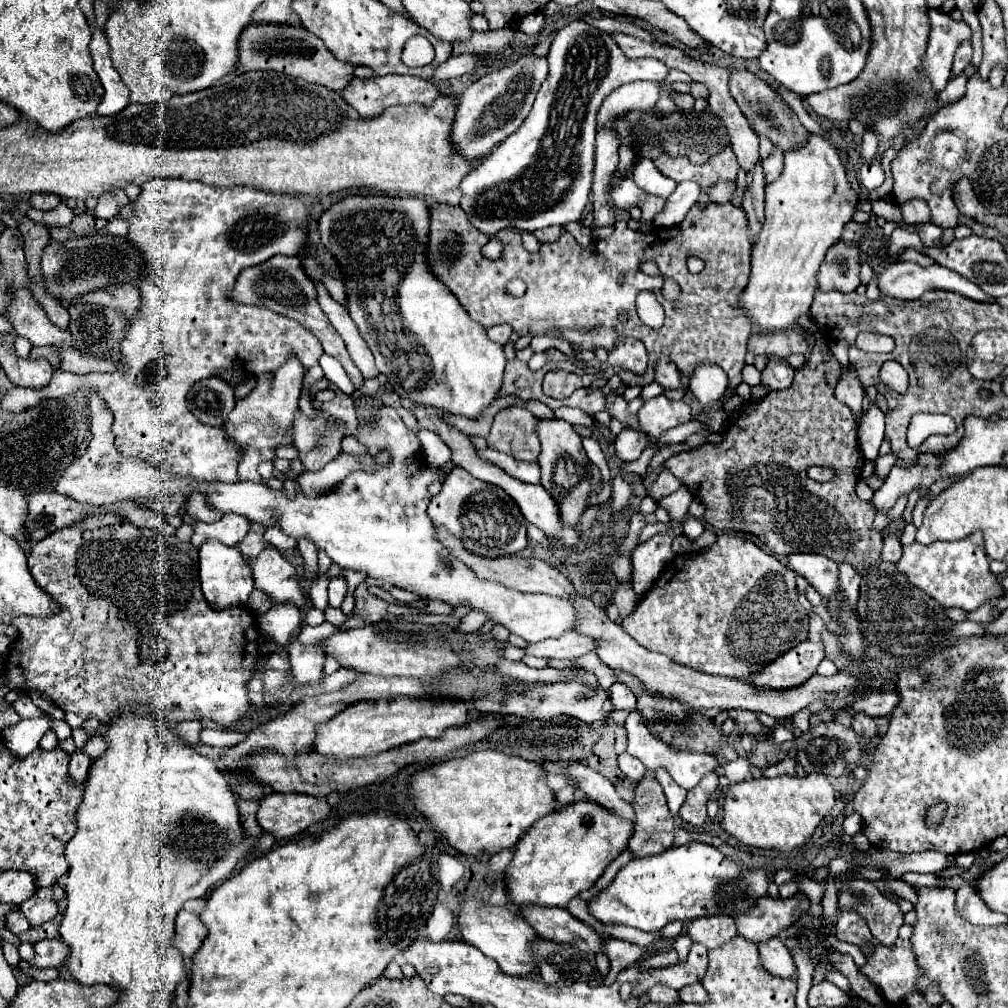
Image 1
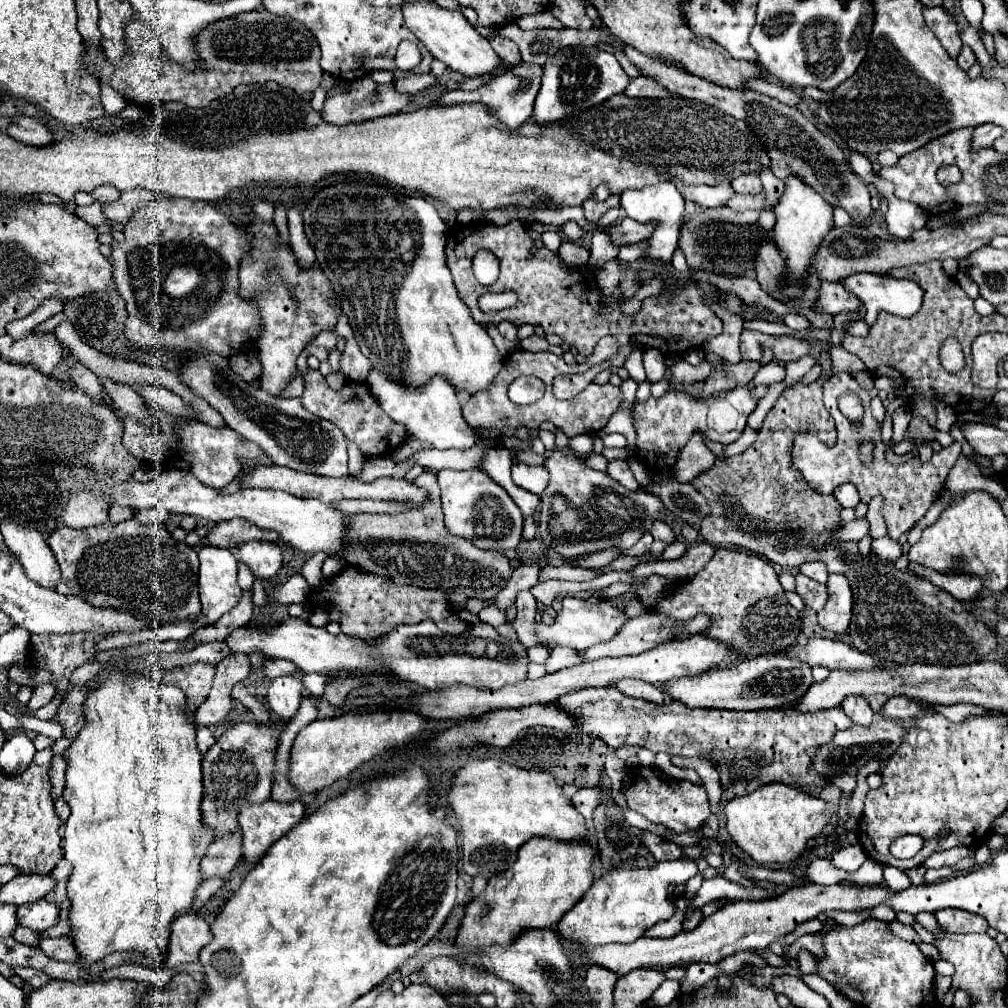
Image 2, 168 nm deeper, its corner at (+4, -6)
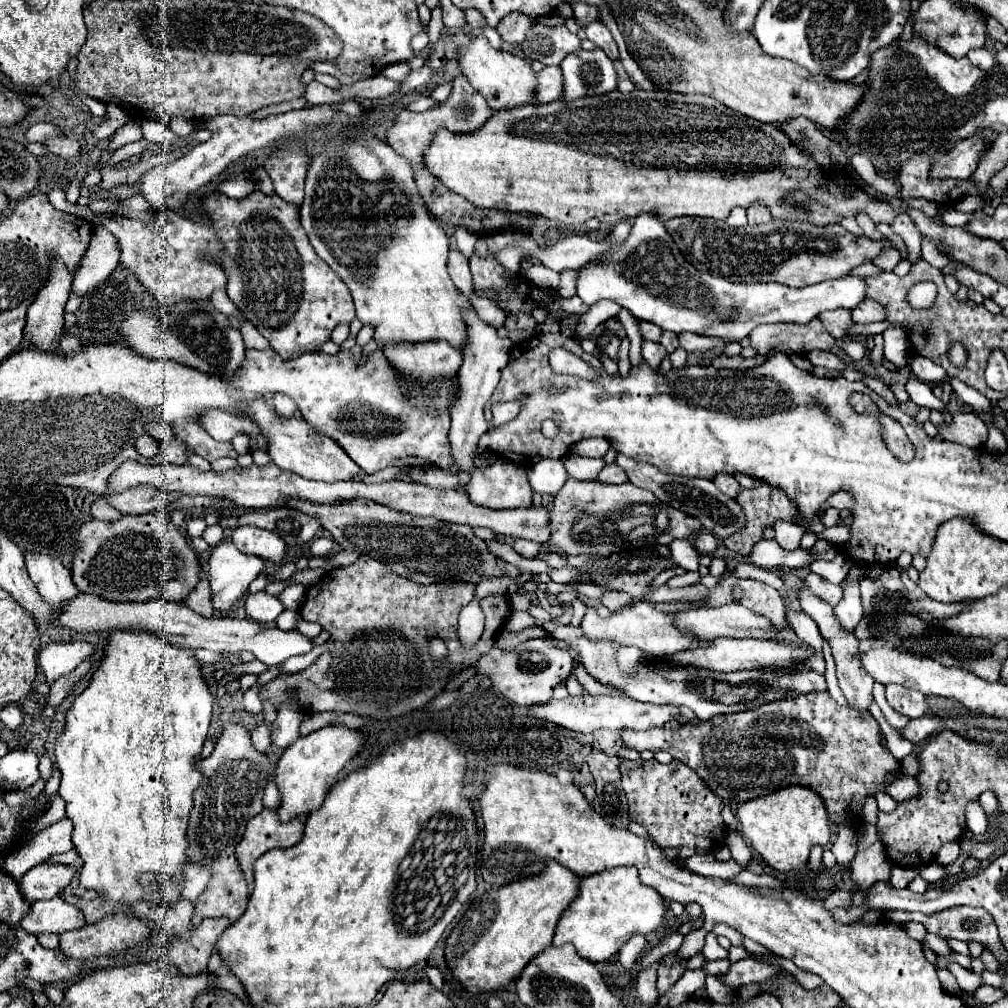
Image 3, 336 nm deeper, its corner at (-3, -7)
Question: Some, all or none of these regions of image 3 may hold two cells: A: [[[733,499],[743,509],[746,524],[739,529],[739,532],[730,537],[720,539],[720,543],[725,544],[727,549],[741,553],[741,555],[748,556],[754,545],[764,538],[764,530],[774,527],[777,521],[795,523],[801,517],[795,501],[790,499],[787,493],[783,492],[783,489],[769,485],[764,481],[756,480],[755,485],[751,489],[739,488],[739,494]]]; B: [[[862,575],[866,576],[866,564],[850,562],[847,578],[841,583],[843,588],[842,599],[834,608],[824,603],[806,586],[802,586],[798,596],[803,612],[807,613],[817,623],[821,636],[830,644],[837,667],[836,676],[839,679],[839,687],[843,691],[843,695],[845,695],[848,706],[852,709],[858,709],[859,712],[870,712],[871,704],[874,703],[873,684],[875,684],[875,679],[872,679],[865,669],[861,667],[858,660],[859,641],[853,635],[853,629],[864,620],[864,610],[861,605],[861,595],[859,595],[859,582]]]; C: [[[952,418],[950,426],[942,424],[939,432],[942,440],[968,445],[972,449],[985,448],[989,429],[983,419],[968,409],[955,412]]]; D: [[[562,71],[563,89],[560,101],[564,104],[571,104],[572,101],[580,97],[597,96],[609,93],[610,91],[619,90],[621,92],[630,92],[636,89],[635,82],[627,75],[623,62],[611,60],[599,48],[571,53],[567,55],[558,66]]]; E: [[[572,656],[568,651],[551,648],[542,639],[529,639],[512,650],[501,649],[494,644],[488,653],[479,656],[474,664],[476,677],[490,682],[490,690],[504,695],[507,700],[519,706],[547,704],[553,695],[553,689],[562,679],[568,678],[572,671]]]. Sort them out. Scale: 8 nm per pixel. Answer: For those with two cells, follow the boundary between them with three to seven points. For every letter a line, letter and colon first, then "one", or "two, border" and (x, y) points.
A: one
B: two, border (834, 608), (833, 614), (838, 623), (844, 629), (852, 632)
C: one
D: two, border (614, 60), (614, 67), (617, 72), (617, 89)
E: one

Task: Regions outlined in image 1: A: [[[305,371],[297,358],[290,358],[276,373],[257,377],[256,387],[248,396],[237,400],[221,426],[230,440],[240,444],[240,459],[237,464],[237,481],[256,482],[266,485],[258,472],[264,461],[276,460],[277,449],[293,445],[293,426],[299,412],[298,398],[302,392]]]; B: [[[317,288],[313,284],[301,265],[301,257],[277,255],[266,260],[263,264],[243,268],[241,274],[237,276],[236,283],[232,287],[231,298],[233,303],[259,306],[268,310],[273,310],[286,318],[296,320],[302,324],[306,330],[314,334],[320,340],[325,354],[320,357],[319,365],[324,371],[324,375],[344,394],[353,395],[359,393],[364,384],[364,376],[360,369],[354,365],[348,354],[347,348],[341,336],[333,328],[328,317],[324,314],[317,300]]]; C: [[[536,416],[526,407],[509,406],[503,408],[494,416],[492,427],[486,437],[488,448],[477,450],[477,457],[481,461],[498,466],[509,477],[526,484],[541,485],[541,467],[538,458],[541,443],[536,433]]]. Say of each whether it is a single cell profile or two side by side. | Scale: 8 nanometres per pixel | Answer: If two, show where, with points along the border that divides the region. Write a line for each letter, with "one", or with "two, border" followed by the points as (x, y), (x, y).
A: one
B: two, border (325, 354), (332, 355), (340, 362), (356, 392)
C: two, border (488, 447), (512, 455), (520, 460), (537, 461)

